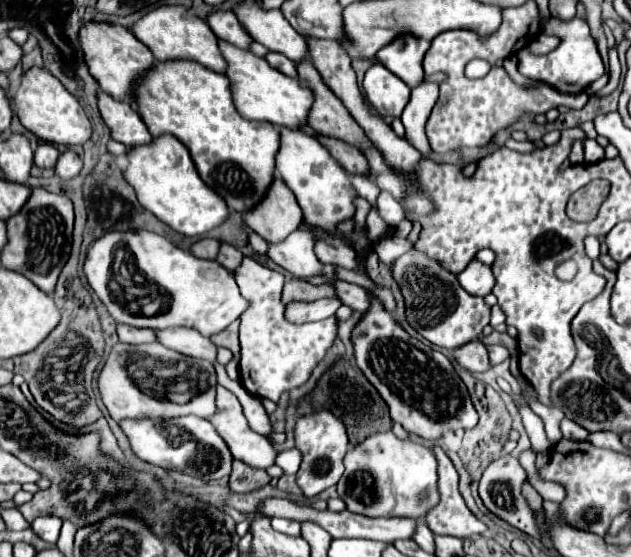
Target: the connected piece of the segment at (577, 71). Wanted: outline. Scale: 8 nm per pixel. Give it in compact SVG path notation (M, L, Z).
M552 16L543 23L542 31L547 35L560 37L560 45L548 53L548 55L532 55L528 49L518 51L518 69L524 77L530 77L534 81L542 81L560 93L584 93L592 81L604 75L604 63L600 59L600 53L596 49L596 41L590 35L588 23L584 19L574 17L574 21L561 21Z

